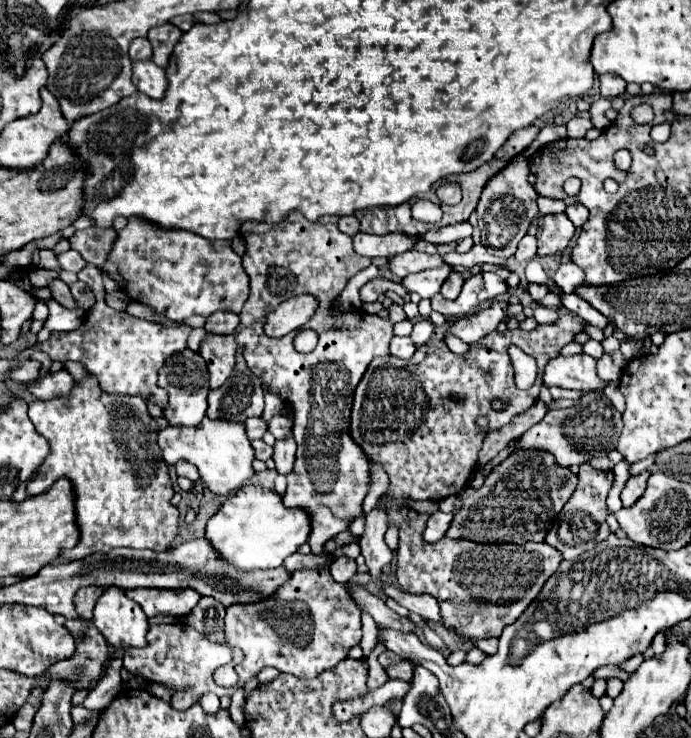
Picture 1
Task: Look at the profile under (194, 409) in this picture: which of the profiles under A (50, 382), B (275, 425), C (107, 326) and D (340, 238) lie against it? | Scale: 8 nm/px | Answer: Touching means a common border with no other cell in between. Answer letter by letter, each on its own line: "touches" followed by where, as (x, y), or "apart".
A: apart
B: apart
C: touches (157, 375)
D: touches (206, 368)

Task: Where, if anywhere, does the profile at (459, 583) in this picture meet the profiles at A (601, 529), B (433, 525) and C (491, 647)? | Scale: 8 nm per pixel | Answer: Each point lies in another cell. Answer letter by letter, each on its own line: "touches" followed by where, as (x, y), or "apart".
A: touches (554, 548)
B: touches (424, 531)
C: touches (486, 638)

